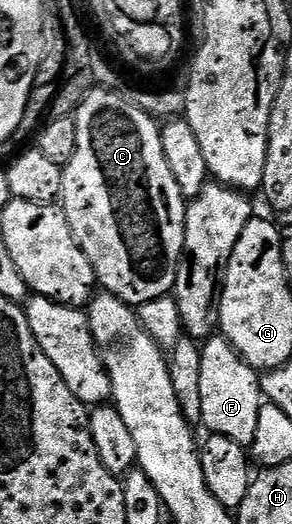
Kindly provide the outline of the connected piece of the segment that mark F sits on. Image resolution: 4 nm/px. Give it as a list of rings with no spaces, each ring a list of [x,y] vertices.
[[[214,335],[201,345],[203,355],[203,372],[199,375],[199,395],[203,402],[200,424],[209,428],[210,434],[218,433],[235,443],[249,447],[255,439],[255,423],[259,423],[259,411],[263,404],[261,395],[261,378],[258,370],[252,369],[235,351],[228,339]]]

